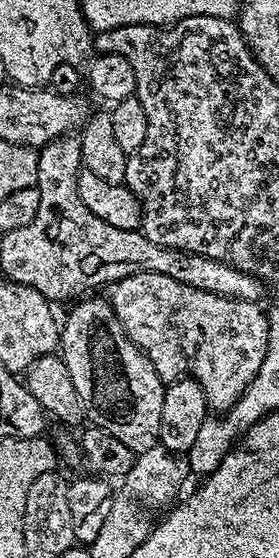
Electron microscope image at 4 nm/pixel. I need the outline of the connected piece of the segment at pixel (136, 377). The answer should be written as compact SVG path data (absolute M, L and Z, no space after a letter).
M96 297L81 298L75 304L77 307L69 313L68 320L63 320L58 354L70 373L70 381L74 381L74 389L78 389L78 397L82 397L87 418L95 426L106 429L106 433L114 433L114 437L118 437L118 441L122 441L126 449L141 455L146 453L146 449L159 444L158 425L162 421L162 397L166 385L158 377L154 365L150 365L150 361L142 353L142 349L138 349L138 345L130 341L126 329L122 329L122 321L118 321L107 298L92 298Z

